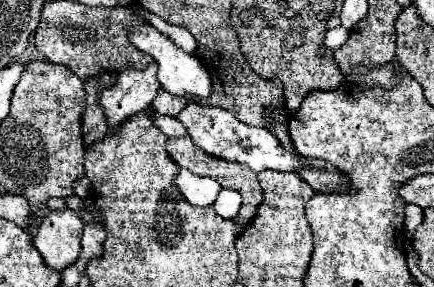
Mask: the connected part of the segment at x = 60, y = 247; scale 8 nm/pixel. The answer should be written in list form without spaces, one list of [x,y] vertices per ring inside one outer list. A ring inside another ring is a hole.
[[[71,209],[51,211],[43,217],[33,243],[51,269],[63,271],[77,261],[83,227],[85,223]]]

